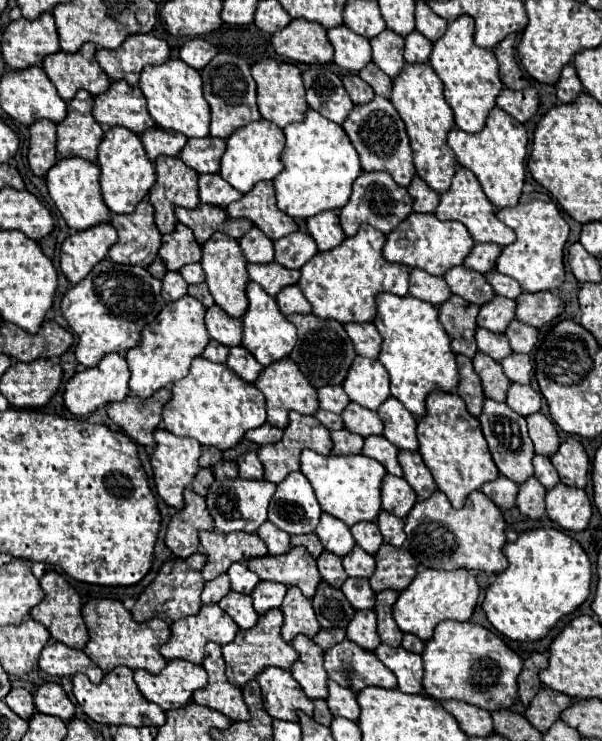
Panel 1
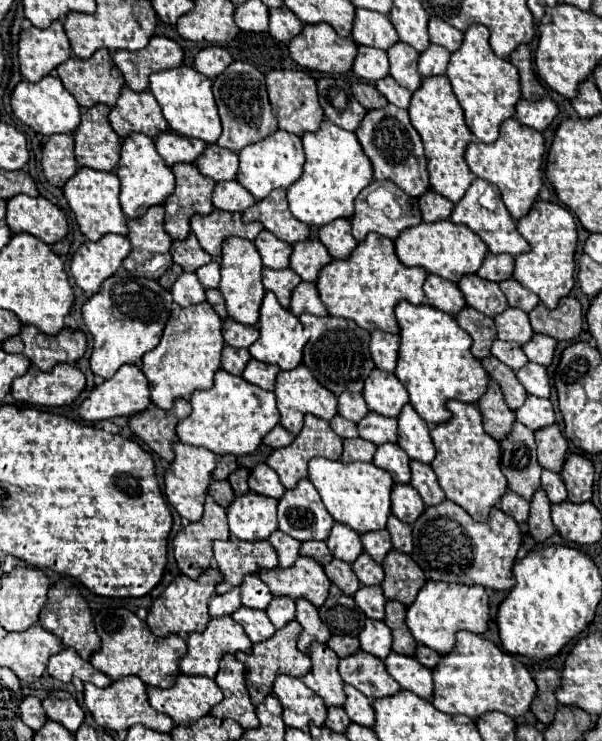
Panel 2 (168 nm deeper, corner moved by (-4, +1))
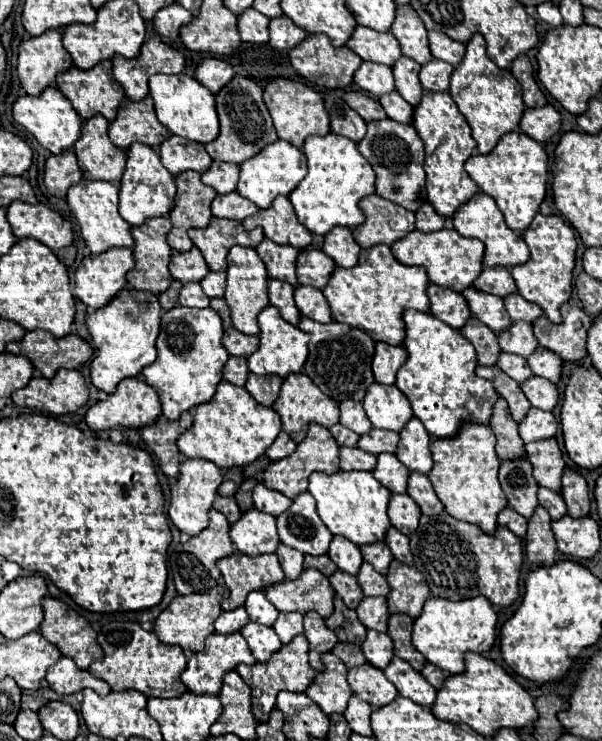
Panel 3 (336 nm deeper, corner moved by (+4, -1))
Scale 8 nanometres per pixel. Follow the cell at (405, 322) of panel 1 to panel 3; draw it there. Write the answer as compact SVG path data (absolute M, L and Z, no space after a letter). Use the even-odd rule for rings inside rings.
M406 310L406 340L408 362L398 370L396 386L410 400L414 416L436 438L456 436L462 422L490 424L492 406L498 398L490 380L476 376L476 352L460 330L450 328L432 314Z

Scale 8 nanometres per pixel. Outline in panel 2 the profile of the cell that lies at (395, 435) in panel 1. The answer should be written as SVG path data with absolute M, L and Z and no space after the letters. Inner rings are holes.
M406 404L398 416L398 446L412 458L430 464L436 456L436 448L430 440L430 430L416 410Z

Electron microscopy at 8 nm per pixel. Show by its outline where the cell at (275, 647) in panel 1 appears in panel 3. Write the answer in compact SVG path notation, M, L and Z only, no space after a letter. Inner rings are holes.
M296 636L290 644L282 646L268 662L258 662L254 666L240 664L236 672L252 688L252 714L258 718L258 722L268 722L270 712L276 706L278 692L306 692L306 688L312 684L312 678L316 676L316 670L308 664L308 640L304 636Z

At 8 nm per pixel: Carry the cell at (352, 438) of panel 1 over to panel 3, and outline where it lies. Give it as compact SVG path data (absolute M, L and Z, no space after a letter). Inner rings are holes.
M340 448L340 470L366 470L372 472L376 468L376 456L360 450L360 448Z

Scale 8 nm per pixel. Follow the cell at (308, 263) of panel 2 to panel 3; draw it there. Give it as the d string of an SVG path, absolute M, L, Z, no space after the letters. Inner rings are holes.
M302 250L296 264L296 276L300 284L308 284L322 290L328 284L328 278L332 276L334 268L336 262L322 250Z

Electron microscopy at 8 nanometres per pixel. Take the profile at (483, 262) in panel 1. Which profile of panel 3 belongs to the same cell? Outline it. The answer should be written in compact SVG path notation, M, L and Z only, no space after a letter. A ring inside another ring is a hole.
M494 266L494 268L484 268L482 274L476 278L476 282L472 284L476 290L486 292L486 294L494 294L498 298L506 298L508 294L516 292L516 284L514 278L510 276L510 272L502 266Z

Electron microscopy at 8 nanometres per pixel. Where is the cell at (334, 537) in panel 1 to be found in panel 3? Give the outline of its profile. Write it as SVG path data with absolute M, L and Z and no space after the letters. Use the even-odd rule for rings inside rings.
M334 536L332 538L332 544L330 544L330 550L328 550L328 556L332 558L332 562L346 574L352 574L356 576L360 566L362 566L362 554L360 554L360 548L352 542L348 542L346 538L340 538L340 536Z

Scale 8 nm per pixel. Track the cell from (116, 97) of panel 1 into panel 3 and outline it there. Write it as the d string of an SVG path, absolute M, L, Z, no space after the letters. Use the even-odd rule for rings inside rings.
M150 96L140 102L124 100L118 118L110 124L110 140L122 150L128 150L128 146L134 142L156 148L168 136L170 132L158 122L154 114L154 102Z

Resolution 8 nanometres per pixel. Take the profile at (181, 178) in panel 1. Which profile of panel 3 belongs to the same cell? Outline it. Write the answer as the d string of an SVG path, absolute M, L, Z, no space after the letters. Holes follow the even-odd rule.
M188 170L176 176L176 208L170 212L174 228L168 234L168 244L176 252L188 252L194 244L188 238L190 228L206 228L212 220L210 204L216 196L216 190L204 186L200 174Z

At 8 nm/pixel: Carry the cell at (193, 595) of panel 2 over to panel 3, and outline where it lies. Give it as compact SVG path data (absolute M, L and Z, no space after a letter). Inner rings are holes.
M216 586L210 592L202 592L202 594L188 594L188 596L176 596L172 600L172 604L156 618L154 622L154 634L160 638L160 642L164 644L176 644L182 650L190 650L190 652L200 652L204 650L204 642L210 634L214 634L212 626L214 620L220 616L222 606L220 602L228 596L228 590L224 586Z

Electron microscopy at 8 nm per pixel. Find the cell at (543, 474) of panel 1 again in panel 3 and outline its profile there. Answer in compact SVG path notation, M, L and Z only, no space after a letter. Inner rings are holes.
M540 488L538 490L538 500L540 500L540 506L544 506L550 512L552 520L560 520L566 514L566 502L556 492L552 492L548 488Z

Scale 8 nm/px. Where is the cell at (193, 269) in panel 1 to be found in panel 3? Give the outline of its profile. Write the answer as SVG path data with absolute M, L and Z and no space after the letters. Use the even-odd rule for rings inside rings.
M210 272L200 284L202 284L206 296L210 296L210 298L224 296L224 272Z

